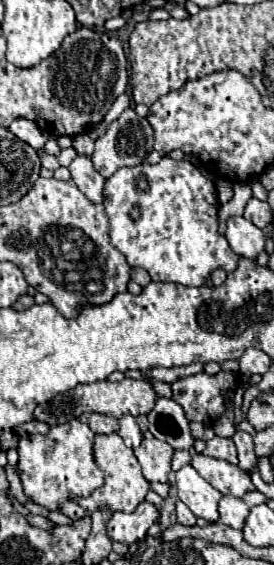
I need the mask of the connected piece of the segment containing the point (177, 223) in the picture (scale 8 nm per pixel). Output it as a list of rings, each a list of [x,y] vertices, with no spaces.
[[[163,157],[157,165],[141,163],[135,167],[121,167],[107,179],[103,197],[105,213],[111,225],[111,245],[125,255],[131,267],[145,269],[153,281],[199,287],[217,267],[223,267],[225,271],[233,271],[237,267],[239,257],[231,251],[227,239],[217,231],[219,201],[215,183],[205,179],[193,163]]]

